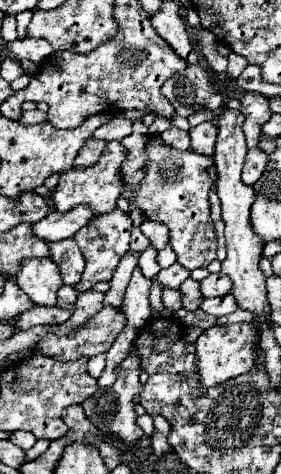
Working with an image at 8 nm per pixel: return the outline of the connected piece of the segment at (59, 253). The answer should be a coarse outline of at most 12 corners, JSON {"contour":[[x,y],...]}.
{"contour":[[74,239],[46,241],[66,285],[76,285],[84,257]]}

